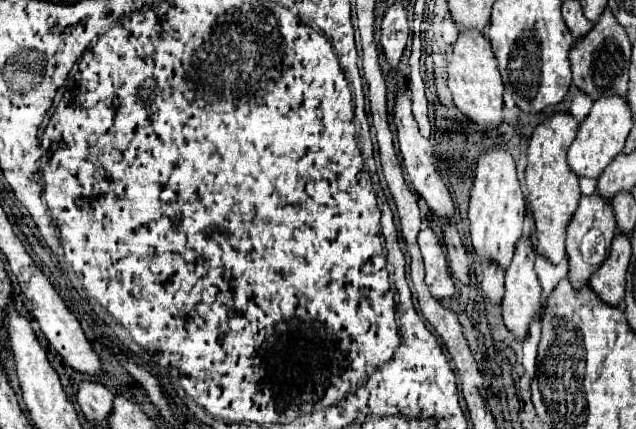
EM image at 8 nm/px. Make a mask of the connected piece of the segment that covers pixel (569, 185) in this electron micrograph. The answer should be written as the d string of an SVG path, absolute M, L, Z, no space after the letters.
M557 112L545 122L535 126L529 150L527 150L527 170L525 186L529 190L531 214L537 226L537 254L547 256L551 262L561 262L565 256L565 228L579 204L579 178L571 174L567 166L567 148L577 134L579 122L569 112Z

